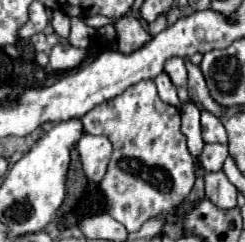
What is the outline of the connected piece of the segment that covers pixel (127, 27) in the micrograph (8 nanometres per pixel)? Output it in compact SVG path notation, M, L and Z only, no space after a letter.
M135 17L117 19L115 29L117 29L117 47L125 55L141 49L151 39L151 35L141 27L140 19Z

